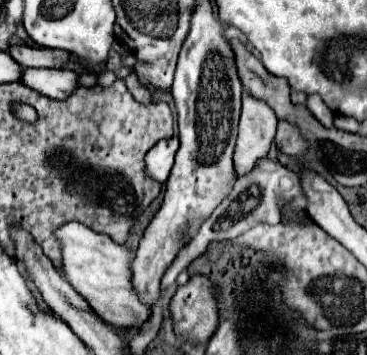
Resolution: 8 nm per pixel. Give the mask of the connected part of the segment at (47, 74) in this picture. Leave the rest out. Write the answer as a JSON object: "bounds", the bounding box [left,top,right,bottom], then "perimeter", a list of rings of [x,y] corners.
{"bounds":[20,67,78,99],"perimeter":[[[42,67],[42,69],[22,69],[20,81],[40,95],[52,99],[66,99],[72,93],[72,89],[78,87],[76,77],[78,75],[72,71]]]}

